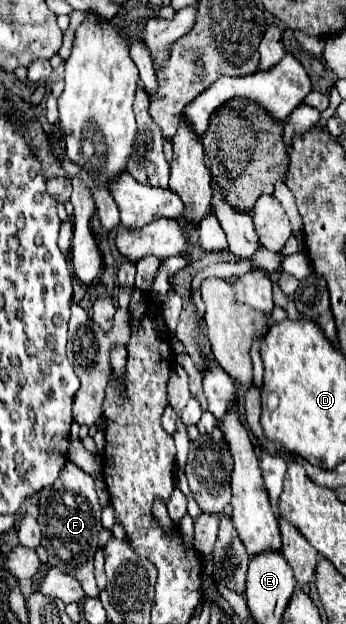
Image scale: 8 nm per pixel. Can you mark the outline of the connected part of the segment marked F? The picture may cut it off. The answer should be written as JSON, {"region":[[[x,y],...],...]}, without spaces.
{"region":[[[68,461],[58,481],[52,487],[42,489],[38,507],[40,507],[38,523],[42,527],[42,547],[48,553],[48,563],[52,567],[58,567],[62,573],[76,577],[82,583],[86,595],[98,599],[100,589],[94,581],[94,553],[98,535],[102,531],[100,523],[102,507],[94,491],[94,479],[80,467],[76,467],[72,461]]]}

